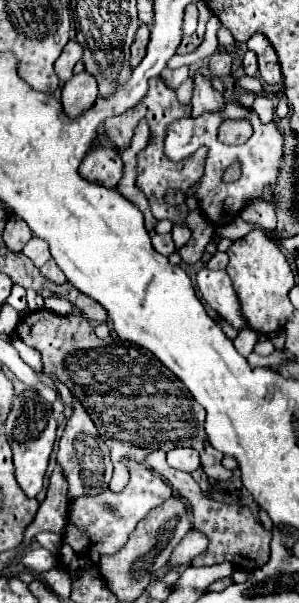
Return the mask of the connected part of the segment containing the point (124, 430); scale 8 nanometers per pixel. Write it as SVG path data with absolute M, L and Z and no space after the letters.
M48 310L30 312L20 318L16 332L22 342L42 354L46 374L56 374L72 392L80 390L78 400L92 414L102 440L112 452L114 476L108 486L112 492L120 492L128 484L128 470L120 464L124 456L142 462L152 450L168 452L176 446L192 446L200 454L210 450L208 458L214 464L204 466L204 472L214 480L228 480L232 476L232 470L226 470L218 462L218 452L210 448L204 432L204 408L152 352L112 336L98 338L90 320L84 320L82 314L56 316Z

